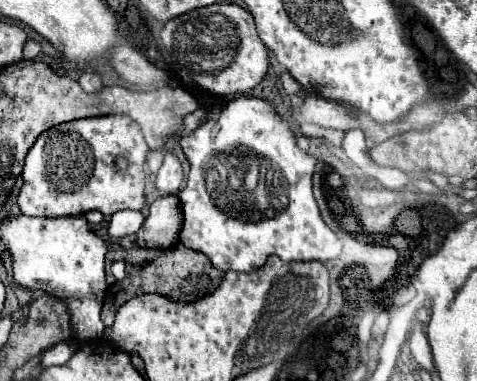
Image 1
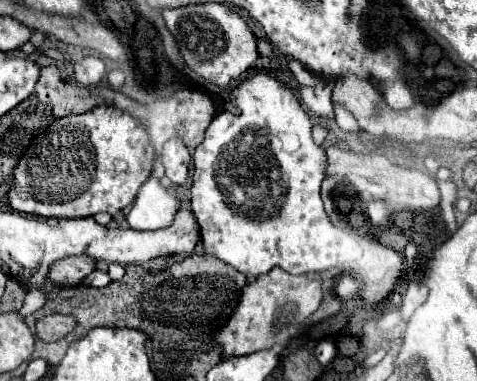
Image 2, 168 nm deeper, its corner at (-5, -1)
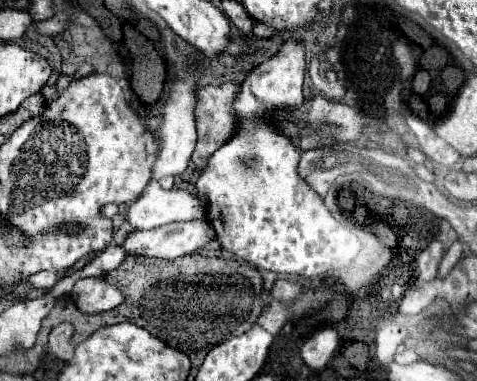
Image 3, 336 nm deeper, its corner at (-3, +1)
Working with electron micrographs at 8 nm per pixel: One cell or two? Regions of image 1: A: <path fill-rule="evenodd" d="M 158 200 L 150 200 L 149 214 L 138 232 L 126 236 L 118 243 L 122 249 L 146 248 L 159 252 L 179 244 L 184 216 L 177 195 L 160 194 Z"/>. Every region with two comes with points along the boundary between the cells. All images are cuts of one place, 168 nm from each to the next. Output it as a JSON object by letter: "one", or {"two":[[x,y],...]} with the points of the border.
{"A":"one"}

